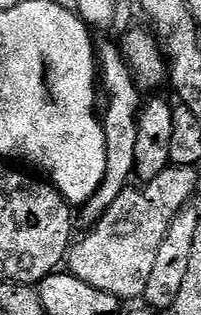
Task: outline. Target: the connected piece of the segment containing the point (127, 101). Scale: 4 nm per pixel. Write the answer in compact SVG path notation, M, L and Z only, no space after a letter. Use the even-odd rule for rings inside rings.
M112 44L99 47L98 70L100 82L108 94L108 106L102 114L102 131L105 134L105 174L101 186L85 204L79 209L78 220L83 227L89 228L103 218L108 210L127 191L127 184L133 179L136 156L136 139L138 128L138 111L142 106L141 89L130 70L129 62L123 51Z

